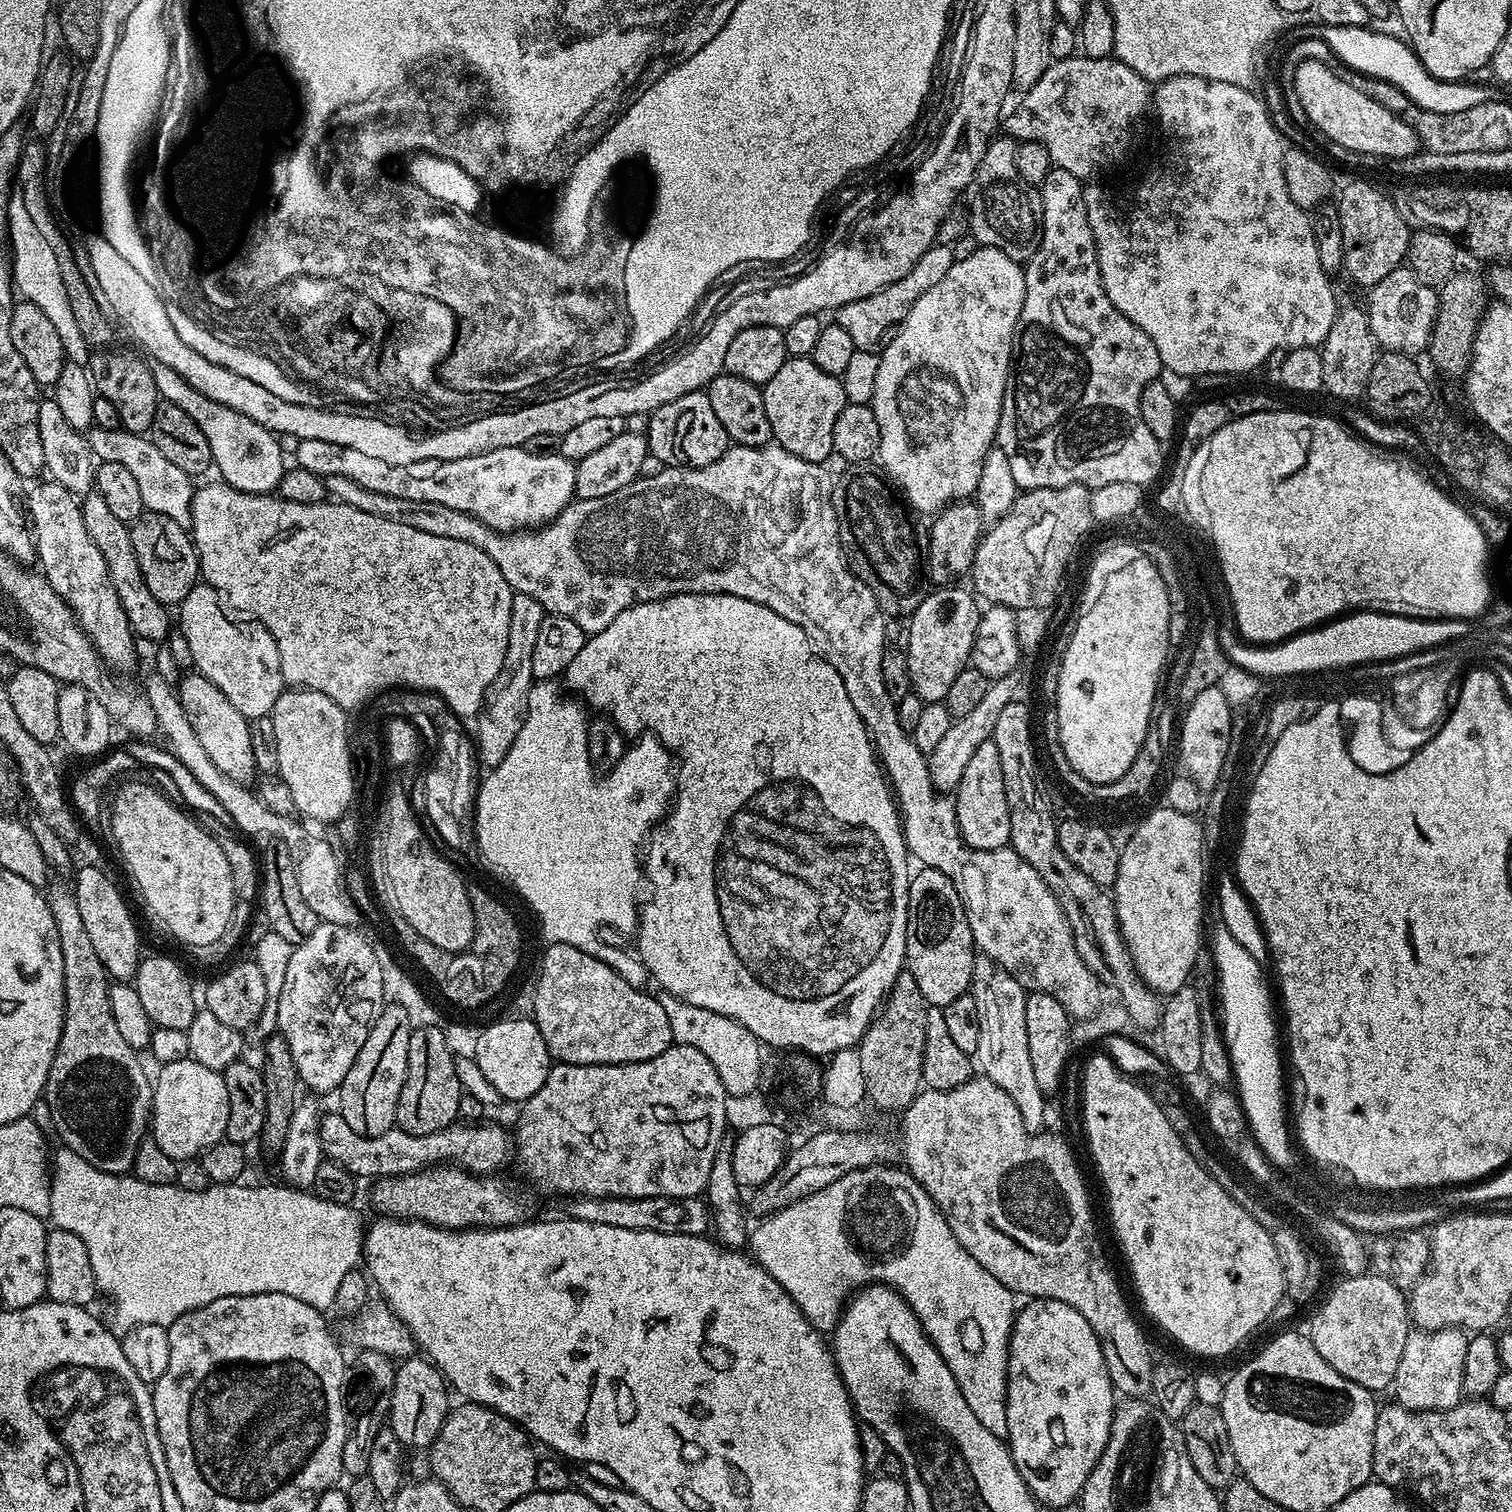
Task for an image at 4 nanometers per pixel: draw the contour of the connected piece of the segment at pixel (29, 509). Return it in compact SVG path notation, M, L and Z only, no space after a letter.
M47 483L36 484L26 492L26 515L36 541L39 571L48 579L53 590L72 607L80 629L88 635L105 665L124 672L136 660L137 641L132 627L126 622L122 602L118 602L118 594L114 594L114 586L106 574L102 550L94 546L94 538L90 538L86 530L81 501L66 490L66 486Z

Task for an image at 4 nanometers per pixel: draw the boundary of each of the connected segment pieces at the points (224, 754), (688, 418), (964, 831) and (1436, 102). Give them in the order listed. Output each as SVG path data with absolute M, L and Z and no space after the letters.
M199 674L181 675L178 691L183 713L194 728L198 741L202 742L207 757L234 782L251 785L251 780L258 776L258 769L254 762L254 750L250 750L250 721L234 710L230 698L226 698L226 694L222 694L210 678Z
M704 390L682 394L682 398L674 398L674 402L666 402L666 406L651 413L647 438L650 455L670 468L710 466L710 462L718 462L730 446L726 430L722 422L718 422Z
M993 740L982 742L974 750L960 785L955 790L956 821L965 844L978 850L998 850L1009 847L1010 810L1006 806L1006 786L1002 782L1002 762L998 758L998 746Z
M1304 24L1296 27L1292 32L1293 41L1305 40L1306 38L1318 37L1324 40L1339 60L1343 61L1348 68L1358 69L1360 73L1368 76L1382 78L1391 85L1398 86L1407 94L1413 102L1422 106L1423 109L1434 113L1457 113L1468 110L1472 106L1480 106L1486 101L1500 101L1504 98L1503 89L1496 84L1470 84L1471 81L1448 81L1434 78L1425 69L1424 64L1416 56L1416 52L1403 40L1402 41L1370 31L1369 27L1340 27L1321 25L1315 26Z

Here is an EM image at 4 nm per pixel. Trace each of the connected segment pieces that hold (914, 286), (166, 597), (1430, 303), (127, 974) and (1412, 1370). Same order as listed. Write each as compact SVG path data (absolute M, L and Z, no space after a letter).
M948 242L933 244L930 250L926 250L926 254L922 254L922 258L918 258L918 262L914 262L914 266L910 266L910 271L903 278L898 278L898 282L890 282L890 286L878 290L878 294L870 294L870 298L858 298L858 302L850 302L835 309L834 323L842 326L846 334L850 334L856 350L875 353L884 351L886 345L896 337L896 329L900 327L906 314L910 314L914 302L918 302L918 298L922 298L922 294L926 294L930 286L942 282L950 266L954 266L956 258L952 247Z
M147 510L130 527L134 554L138 554L138 567L146 578L150 594L166 606L179 606L200 576L200 560L196 556L196 546L192 543L189 529L178 526L178 522L166 518L166 514Z
M1401 266L1372 286L1367 294L1366 311L1377 345L1386 352L1419 357L1419 352L1423 353L1432 340L1438 303L1437 289L1418 282L1411 268Z
M81 868L75 873L74 891L78 902L78 911L82 913L82 922L90 933L90 942L98 953L102 966L109 977L116 982L128 982L133 979L142 959L140 936L136 933L136 924L132 921L132 912L120 893L120 888L101 868Z
M1443 1328L1433 1332L1409 1331L1402 1362L1394 1385L1395 1403L1412 1412L1433 1412L1453 1408L1462 1399L1462 1365L1466 1362L1469 1337L1458 1328Z

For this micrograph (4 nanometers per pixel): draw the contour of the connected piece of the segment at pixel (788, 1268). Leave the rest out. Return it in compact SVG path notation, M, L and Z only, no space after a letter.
M877 1162L870 1168L859 1168L788 1208L761 1219L760 1225L750 1232L750 1252L756 1263L761 1264L794 1298L816 1331L828 1334L835 1329L846 1301L869 1284L886 1284L900 1295L914 1310L924 1326L924 1333L942 1354L950 1374L962 1390L970 1410L990 1434L1007 1437L1006 1390L1008 1389L1008 1343L1012 1337L1012 1323L1016 1321L1018 1300L1014 1293L990 1270L978 1266L970 1254L954 1238L946 1218L936 1208L936 1203L926 1190L903 1167L883 1168Z

